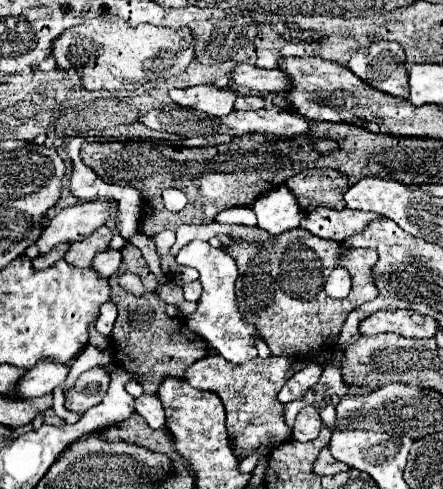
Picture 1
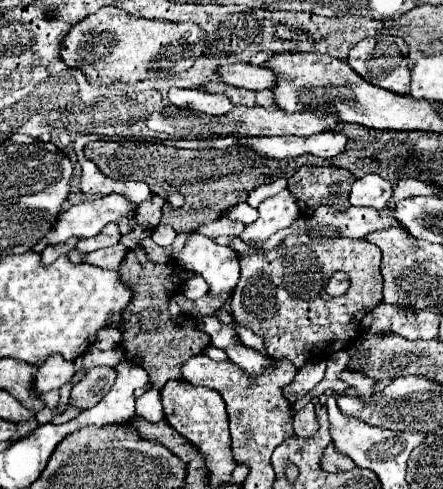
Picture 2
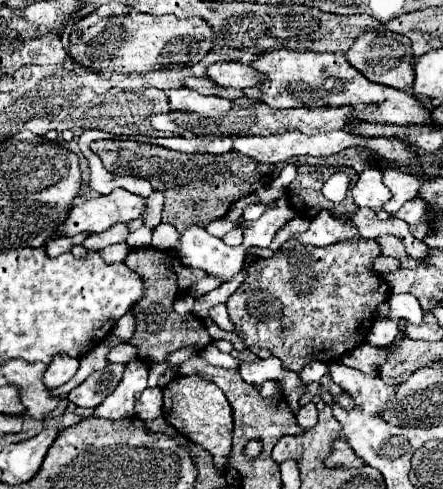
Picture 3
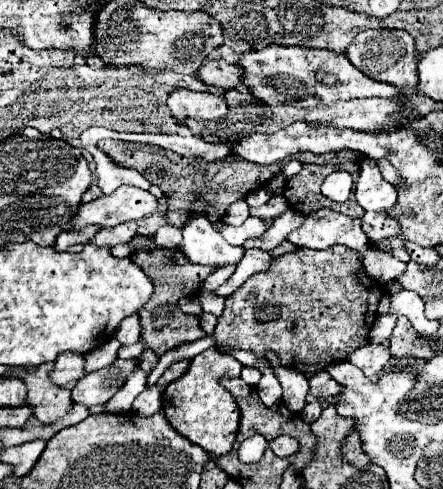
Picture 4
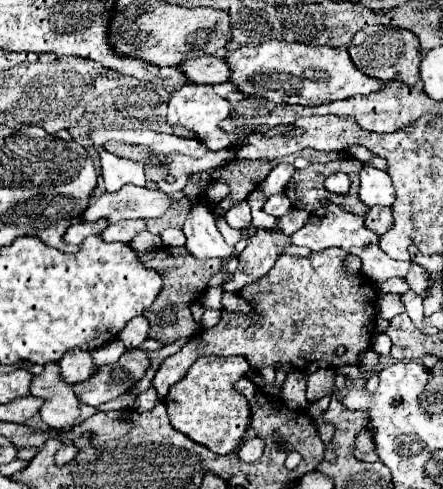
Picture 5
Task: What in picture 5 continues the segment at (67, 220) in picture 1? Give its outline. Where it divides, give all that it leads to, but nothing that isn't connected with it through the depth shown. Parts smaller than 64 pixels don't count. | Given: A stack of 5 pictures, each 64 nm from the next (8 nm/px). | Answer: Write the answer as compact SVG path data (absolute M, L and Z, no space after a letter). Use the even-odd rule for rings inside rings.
M126 184L114 194L104 192L98 200L92 200L82 214L82 222L96 222L104 218L108 224L116 224L130 218L158 218L172 204L174 202L162 190Z

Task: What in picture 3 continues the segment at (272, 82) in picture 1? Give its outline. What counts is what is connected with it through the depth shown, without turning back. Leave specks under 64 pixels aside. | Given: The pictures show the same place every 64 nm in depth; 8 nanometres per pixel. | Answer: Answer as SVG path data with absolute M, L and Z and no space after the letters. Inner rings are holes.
M216 62L208 68L208 78L212 78L218 86L232 88L254 88L264 82L260 72L240 62Z

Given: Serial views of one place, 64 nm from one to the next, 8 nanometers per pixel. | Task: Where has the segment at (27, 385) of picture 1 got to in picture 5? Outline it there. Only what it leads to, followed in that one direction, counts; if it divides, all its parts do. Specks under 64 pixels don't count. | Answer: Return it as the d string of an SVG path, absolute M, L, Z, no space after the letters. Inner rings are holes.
M84 350L66 352L58 360L58 366L60 366L60 376L66 384L78 384L82 380L88 380L88 376L92 376L92 372L96 370L90 352Z

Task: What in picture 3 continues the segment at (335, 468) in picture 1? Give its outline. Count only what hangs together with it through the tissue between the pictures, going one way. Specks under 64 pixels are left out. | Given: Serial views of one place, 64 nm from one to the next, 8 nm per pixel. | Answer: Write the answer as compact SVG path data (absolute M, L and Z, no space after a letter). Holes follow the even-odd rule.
M336 440L332 444L332 452L328 454L328 458L324 460L324 466L328 468L360 468L364 466L364 462L360 458L356 458L356 454L352 452L352 448L348 448L348 444L344 444L344 440Z

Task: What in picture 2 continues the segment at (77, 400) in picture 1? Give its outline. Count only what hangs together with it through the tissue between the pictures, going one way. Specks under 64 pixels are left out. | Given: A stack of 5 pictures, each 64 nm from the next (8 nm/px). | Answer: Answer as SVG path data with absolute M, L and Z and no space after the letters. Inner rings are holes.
M108 366L90 368L82 376L82 380L72 388L68 404L78 410L88 410L96 406L108 394L108 388L112 388L114 380L116 380L114 368L108 368Z

